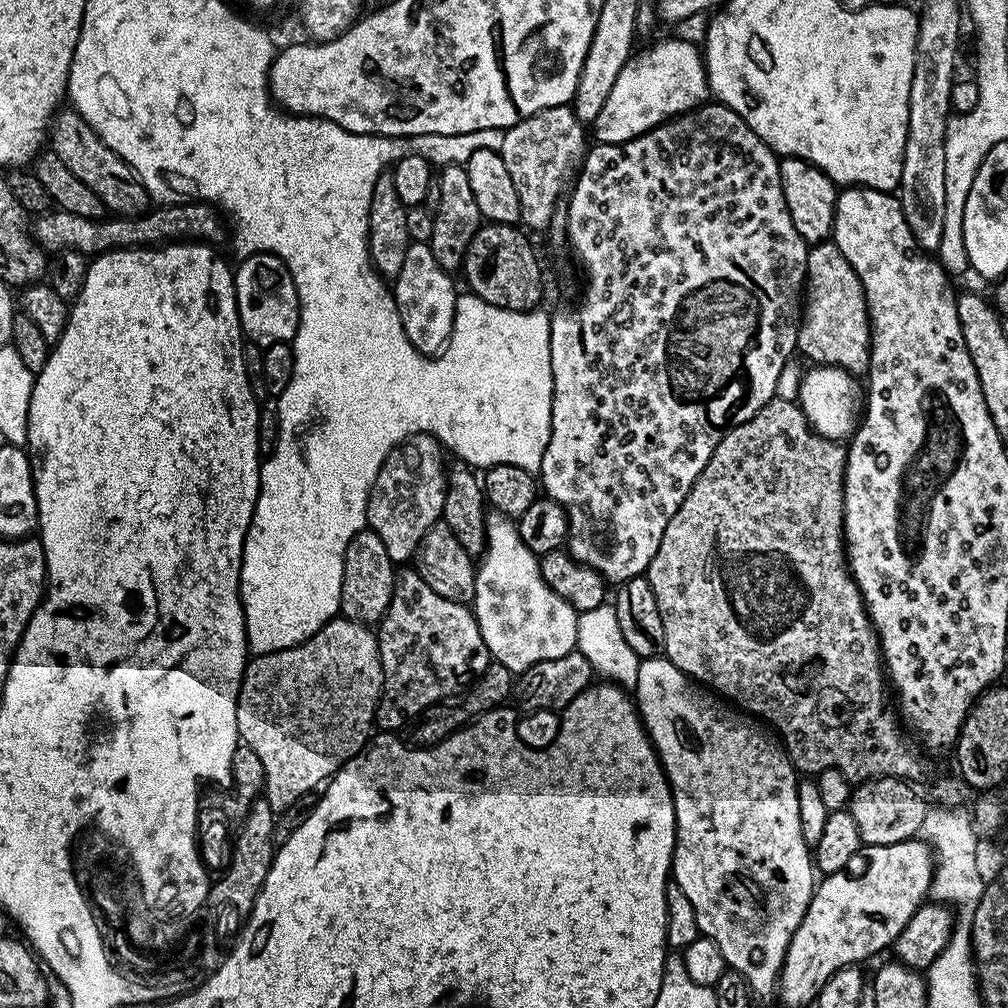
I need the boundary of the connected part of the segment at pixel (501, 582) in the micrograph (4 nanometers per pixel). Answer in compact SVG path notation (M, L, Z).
M492 510L486 523L488 543L476 569L474 611L489 657L514 674L523 674L536 663L570 654L576 647L576 609L546 586L540 561L522 542L515 519Z

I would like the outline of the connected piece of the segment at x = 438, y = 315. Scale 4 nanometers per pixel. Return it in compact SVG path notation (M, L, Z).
M409 243L402 270L394 277L394 295L406 338L423 356L433 357L445 351L448 340L452 337L456 297L458 289L453 277L438 262L434 262L432 247L426 244Z

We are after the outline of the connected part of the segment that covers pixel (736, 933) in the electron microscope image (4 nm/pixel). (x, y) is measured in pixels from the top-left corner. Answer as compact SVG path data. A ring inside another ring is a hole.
M666 658L641 660L638 666L638 682L634 689L634 703L644 722L644 731L648 733L656 755L660 757L664 777L672 787L676 815L676 849L672 855L671 879L682 890L682 894L690 898L690 903L694 906L694 918L698 918L700 935L710 938L718 946L725 965L748 980L750 990L757 1001L768 1000L771 996L773 999L778 992L780 971L784 965L788 943L810 906L810 898L814 891L814 856L810 845L802 838L802 822L798 822L797 769L788 759L788 753L784 751L781 741L757 717L725 702L719 695L713 694L691 676L678 670L678 666L674 666Z

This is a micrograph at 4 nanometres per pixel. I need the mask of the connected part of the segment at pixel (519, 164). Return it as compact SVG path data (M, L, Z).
M559 104L541 112L535 112L534 115L526 117L524 120L519 120L513 128L509 128L503 133L499 154L502 162L506 162L506 171L509 172L510 178L514 182L514 190L518 190L520 224L525 229L547 229L551 225L552 215L558 210L559 204L556 203L559 202L560 195L562 195L562 200L566 192L566 185L573 179L574 169L581 163L582 157L585 155L584 128L585 125L568 104Z

